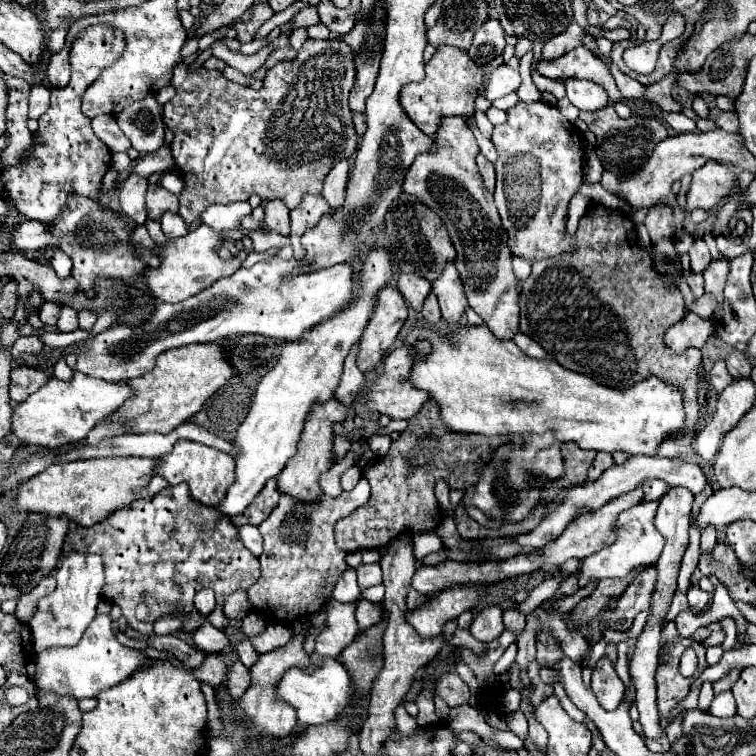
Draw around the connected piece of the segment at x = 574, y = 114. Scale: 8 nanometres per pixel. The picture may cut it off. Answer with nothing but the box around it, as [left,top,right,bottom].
[558,97,578,121]

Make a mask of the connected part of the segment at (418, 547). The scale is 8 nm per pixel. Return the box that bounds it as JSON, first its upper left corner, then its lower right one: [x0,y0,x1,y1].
[414,531,442,559]

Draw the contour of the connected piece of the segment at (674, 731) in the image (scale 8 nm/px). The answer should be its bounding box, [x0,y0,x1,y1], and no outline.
[667,713,683,744]

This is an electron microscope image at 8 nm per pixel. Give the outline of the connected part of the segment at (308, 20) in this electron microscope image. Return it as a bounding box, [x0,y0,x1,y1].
[291,6,320,28]

